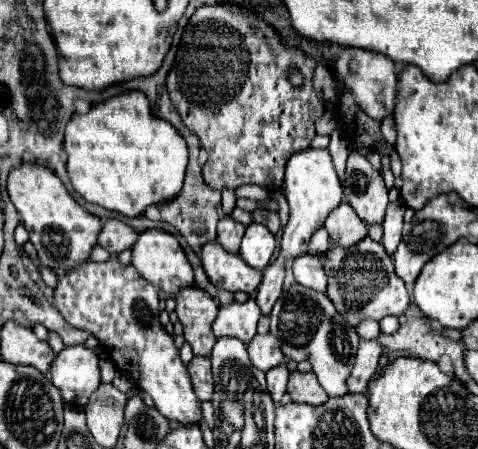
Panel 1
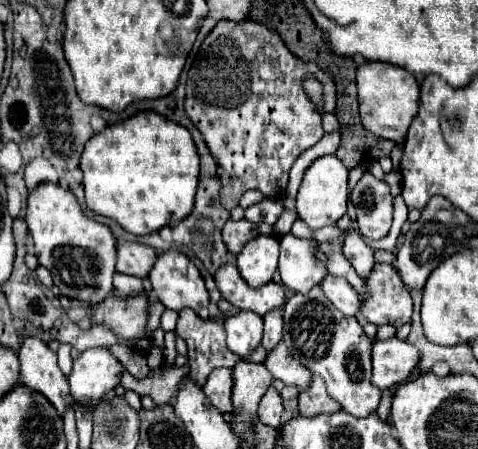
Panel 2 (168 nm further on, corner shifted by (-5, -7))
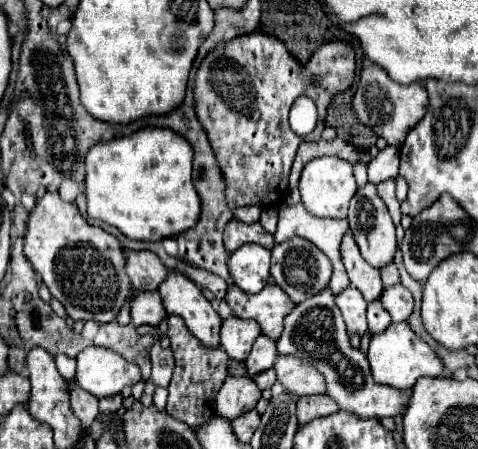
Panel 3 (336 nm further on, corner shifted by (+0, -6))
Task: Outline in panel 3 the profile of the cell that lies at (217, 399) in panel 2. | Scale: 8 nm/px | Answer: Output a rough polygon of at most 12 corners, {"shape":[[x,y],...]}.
{"shape":[[228,376],[216,396],[220,416],[254,410],[262,392],[252,378]]}

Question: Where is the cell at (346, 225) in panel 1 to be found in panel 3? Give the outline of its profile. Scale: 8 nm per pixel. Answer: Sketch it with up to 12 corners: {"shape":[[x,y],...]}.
{"shape":[[350,230],[342,250],[350,286],[366,302],[384,292],[380,272],[364,262]]}

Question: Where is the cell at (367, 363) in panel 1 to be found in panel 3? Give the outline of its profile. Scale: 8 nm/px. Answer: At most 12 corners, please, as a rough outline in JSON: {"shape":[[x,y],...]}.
{"shape":[[408,326],[372,334],[368,352],[378,384],[412,390],[444,364]]}

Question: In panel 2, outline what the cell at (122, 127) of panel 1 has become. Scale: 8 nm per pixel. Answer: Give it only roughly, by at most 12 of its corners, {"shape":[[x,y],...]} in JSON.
{"shape":[[139,111],[81,153],[87,207],[133,235],[193,209],[183,125]]}

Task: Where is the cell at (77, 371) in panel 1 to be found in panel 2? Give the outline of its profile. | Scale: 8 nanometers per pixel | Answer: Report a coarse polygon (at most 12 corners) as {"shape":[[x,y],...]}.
{"shape":[[87,349],[69,375],[75,403],[99,401],[121,379],[121,363]]}

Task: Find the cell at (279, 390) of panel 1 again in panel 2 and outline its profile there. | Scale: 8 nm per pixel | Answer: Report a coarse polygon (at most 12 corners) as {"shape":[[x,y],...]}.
{"shape":[[271,387],[259,407],[259,421],[279,427],[283,399]]}

